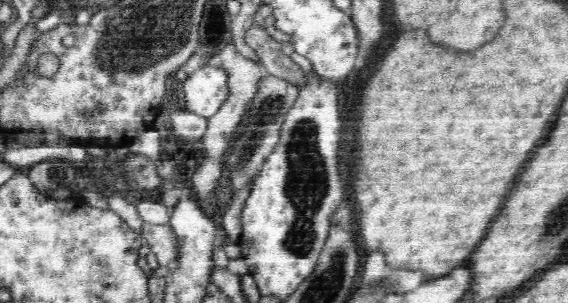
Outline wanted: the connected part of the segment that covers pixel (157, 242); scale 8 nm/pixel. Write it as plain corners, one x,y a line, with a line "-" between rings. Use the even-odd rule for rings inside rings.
143,222
142,228
139,229
159,265
172,267
176,263
177,249
176,235
170,224
150,225

